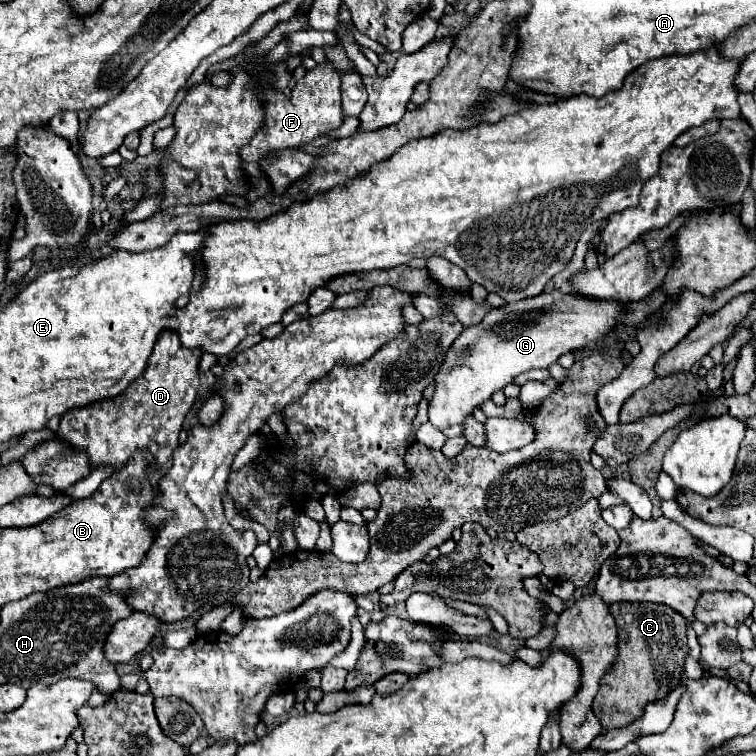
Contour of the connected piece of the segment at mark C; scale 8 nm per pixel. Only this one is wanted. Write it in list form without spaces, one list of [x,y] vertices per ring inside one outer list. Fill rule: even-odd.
[[[611,603],[611,611],[619,629],[619,659],[613,663],[611,671],[599,683],[599,693],[593,701],[595,717],[607,731],[629,727],[629,723],[633,723],[635,719],[639,719],[639,715],[643,715],[643,707],[647,703],[665,699],[681,683],[685,673],[683,669],[685,657],[689,655],[687,647],[689,621],[677,615],[675,609],[659,603]]]

